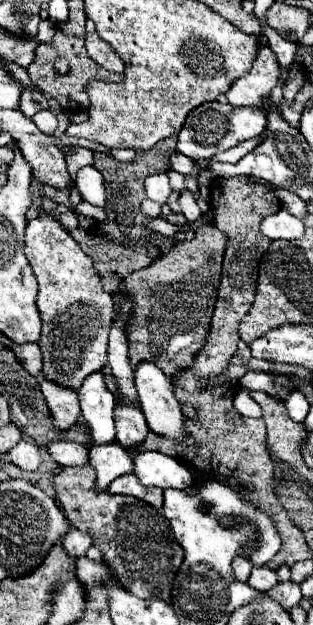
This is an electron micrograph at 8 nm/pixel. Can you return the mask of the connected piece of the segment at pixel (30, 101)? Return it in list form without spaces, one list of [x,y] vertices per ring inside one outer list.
[[[35,88],[23,90],[23,94],[21,94],[21,112],[27,118],[33,118],[37,112],[41,112],[45,108],[49,108],[49,102],[39,90],[35,90]]]

